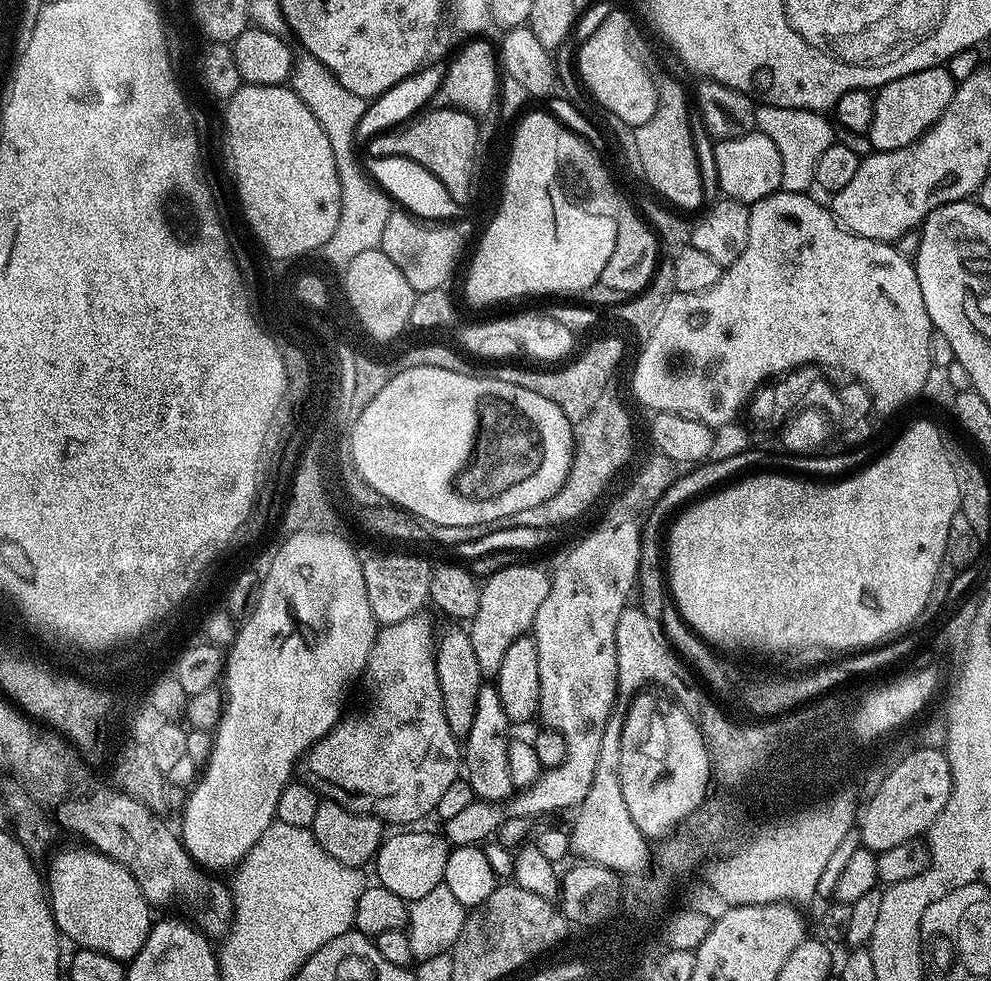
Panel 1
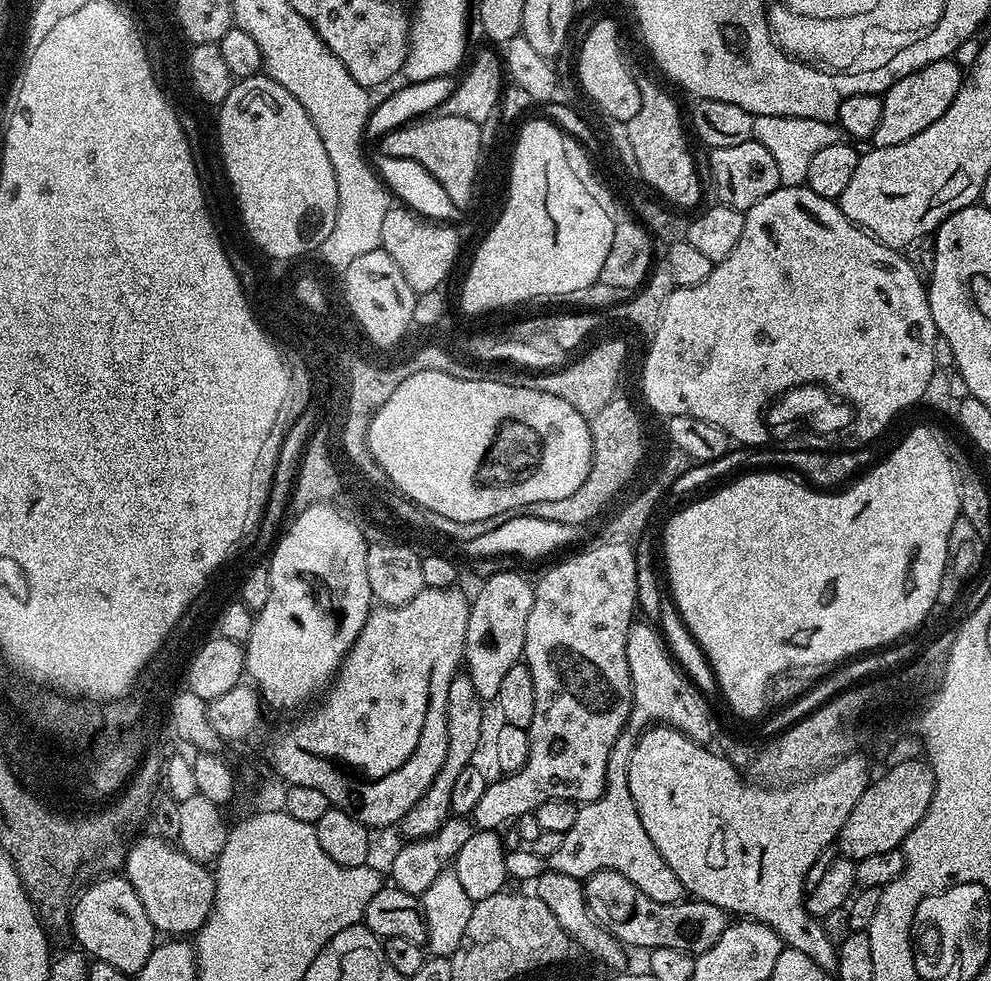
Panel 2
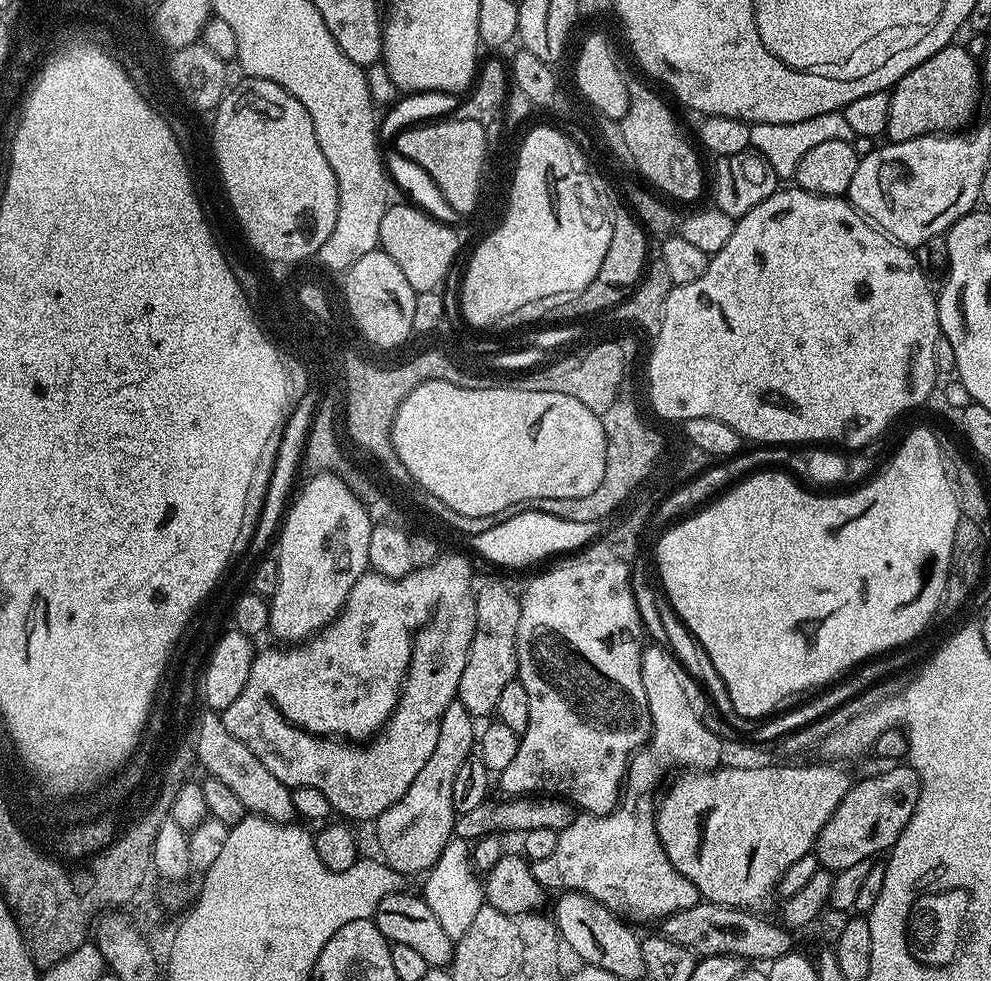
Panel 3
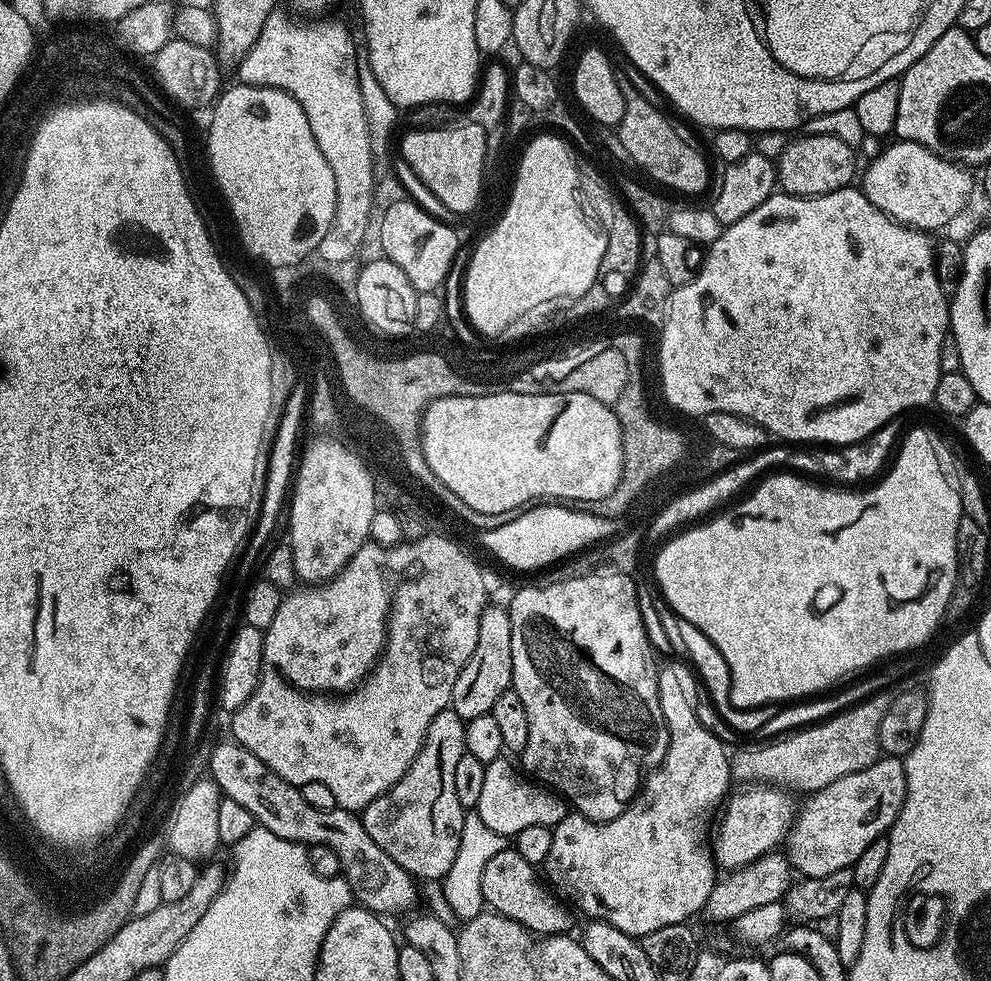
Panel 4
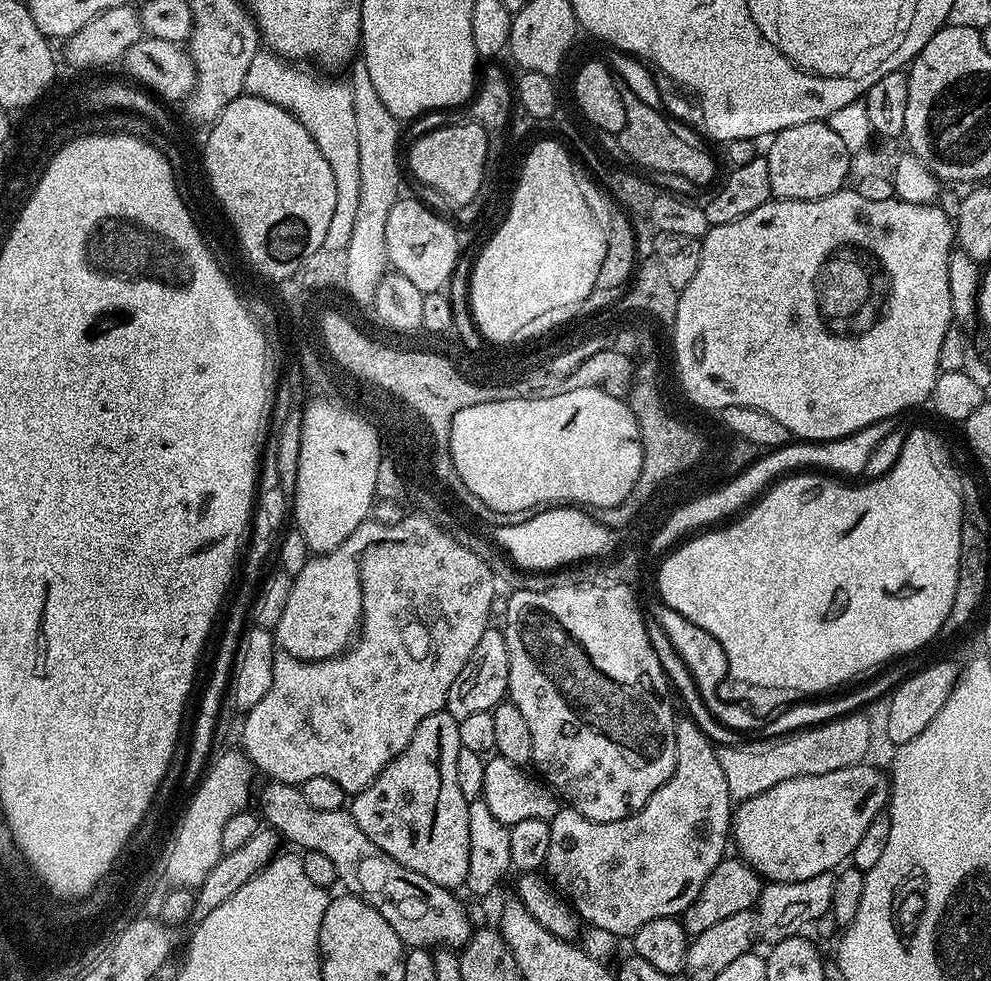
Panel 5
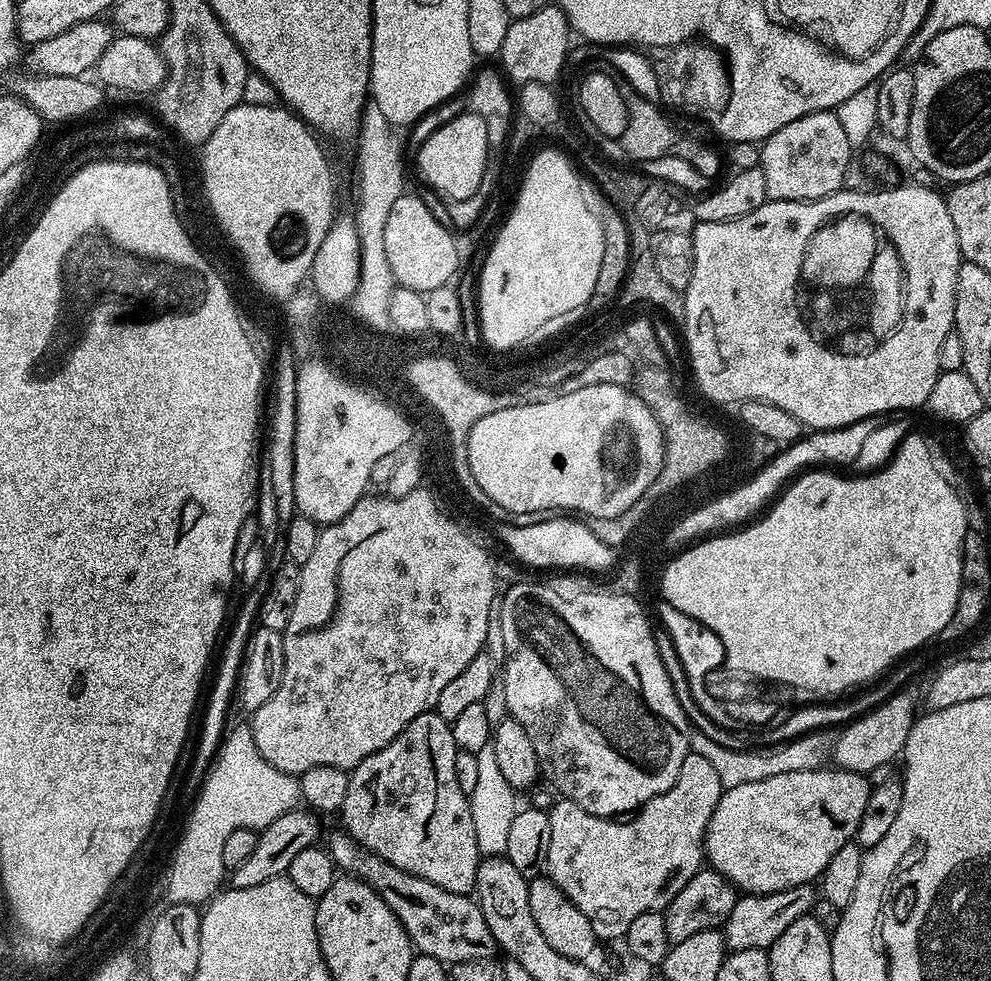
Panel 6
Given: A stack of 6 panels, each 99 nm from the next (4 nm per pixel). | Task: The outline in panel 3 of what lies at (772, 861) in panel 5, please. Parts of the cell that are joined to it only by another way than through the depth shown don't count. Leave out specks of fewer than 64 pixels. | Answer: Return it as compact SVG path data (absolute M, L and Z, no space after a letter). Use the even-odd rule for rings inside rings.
M894 766L886 774L880 777L866 777L857 779L853 783L852 789L842 798L842 802L836 810L832 812L831 818L822 826L822 830L816 839L814 849L817 862L821 869L833 874L846 870L846 866L854 866L863 860L871 861L872 856L887 853L892 847L892 843L902 834L906 822L910 822L910 814L914 814L914 806L918 806L918 794L920 793L920 779L911 766Z

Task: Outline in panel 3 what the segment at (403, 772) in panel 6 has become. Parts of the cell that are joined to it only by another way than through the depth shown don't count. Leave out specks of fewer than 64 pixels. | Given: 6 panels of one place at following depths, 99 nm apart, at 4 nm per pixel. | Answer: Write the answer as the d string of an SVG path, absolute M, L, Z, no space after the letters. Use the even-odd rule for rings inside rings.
M458 699L453 700L442 718L434 754L430 754L426 766L422 766L418 778L410 782L410 790L406 790L406 794L402 794L394 806L390 806L374 821L383 863L405 877L411 878L415 872L427 873L434 862L438 862L442 850L446 850L448 841L453 839L453 828L458 817L452 805L454 778L458 775L458 766L462 766L462 762L473 755L478 740L477 725L472 723L474 717L466 706Z

